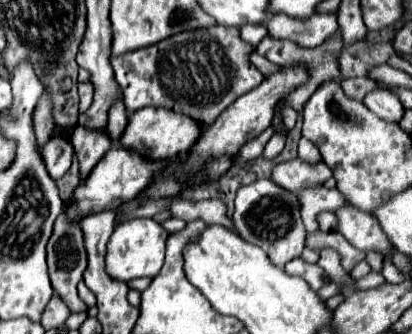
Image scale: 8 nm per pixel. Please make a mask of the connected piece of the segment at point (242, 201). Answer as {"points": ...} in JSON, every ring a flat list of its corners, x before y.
{"points":[[256,180,248,186,240,186,234,204,236,210,232,214,232,220,238,228,238,234,246,242,260,246,278,268,284,268,286,262,302,254,308,232,300,216,302,204,298,204,298,194,282,190,272,180]]}

